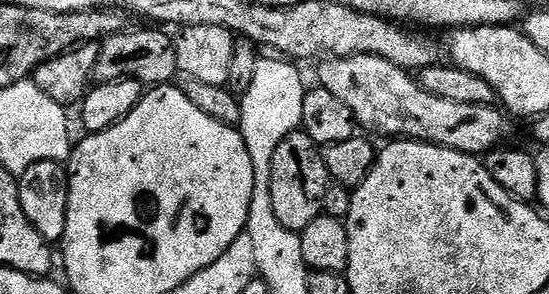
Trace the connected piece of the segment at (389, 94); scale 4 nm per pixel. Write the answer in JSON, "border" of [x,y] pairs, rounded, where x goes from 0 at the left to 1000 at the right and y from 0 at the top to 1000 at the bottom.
{"border":[[[634,187],[623,201],[608,201],[605,194],[594,197],[590,211],[583,218],[585,231],[577,241],[576,279],[596,303],[596,316],[605,316],[608,330],[617,330],[617,344],[625,344],[632,357],[632,371],[639,371],[639,384],[650,401],[652,422],[659,435],[665,432],[672,446],[689,446],[694,459],[709,459],[701,466],[729,466],[738,480],[765,480],[769,486],[791,486],[801,500],[812,500],[814,507],[829,507],[840,514],[847,527],[865,527],[871,534],[882,531],[885,520],[898,510],[900,500],[911,500],[922,483],[920,473],[933,452],[934,432],[929,395],[922,388],[918,374],[907,371],[898,357],[834,357],[831,344],[814,344],[814,330],[792,330],[792,316],[778,316],[778,303],[767,296],[765,279],[747,245],[738,241],[727,221],[712,221],[712,207],[705,207],[698,194],[683,194],[681,187]]]}

